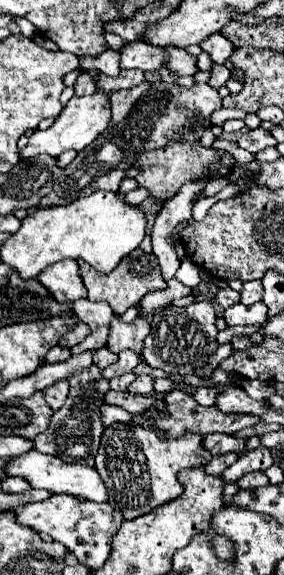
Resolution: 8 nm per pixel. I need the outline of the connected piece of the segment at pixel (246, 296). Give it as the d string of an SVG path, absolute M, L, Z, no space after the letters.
M246 281L244 283L244 287L242 287L242 303L244 305L252 305L252 303L256 303L256 301L260 301L262 299L262 295L264 295L264 287L262 287L262 281Z

